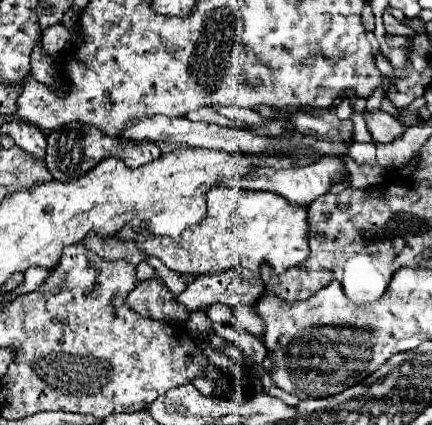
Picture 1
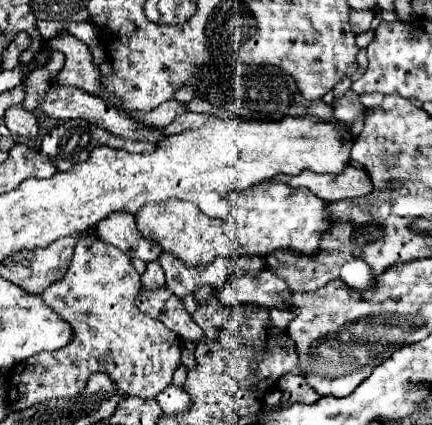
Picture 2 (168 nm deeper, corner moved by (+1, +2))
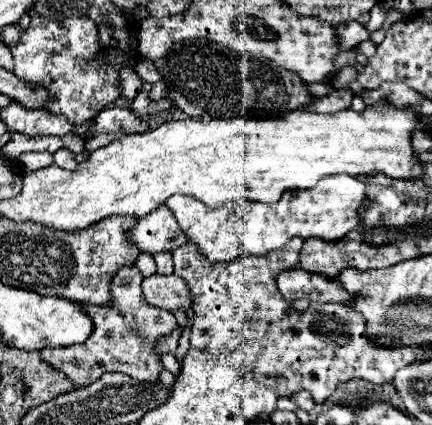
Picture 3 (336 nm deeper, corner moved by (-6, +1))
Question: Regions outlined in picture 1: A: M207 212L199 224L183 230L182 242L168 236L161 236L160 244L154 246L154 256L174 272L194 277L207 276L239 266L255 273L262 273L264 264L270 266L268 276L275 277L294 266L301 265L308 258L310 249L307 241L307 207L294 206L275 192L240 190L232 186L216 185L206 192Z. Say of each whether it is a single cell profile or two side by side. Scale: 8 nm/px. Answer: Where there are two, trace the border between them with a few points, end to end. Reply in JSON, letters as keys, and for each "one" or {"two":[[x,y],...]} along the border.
{"A":"one"}

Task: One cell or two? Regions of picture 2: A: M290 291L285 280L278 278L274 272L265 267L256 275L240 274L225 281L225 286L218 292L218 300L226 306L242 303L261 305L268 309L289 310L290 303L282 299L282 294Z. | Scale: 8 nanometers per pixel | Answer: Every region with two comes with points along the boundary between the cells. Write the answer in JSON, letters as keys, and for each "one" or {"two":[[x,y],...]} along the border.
{"A":"one"}

